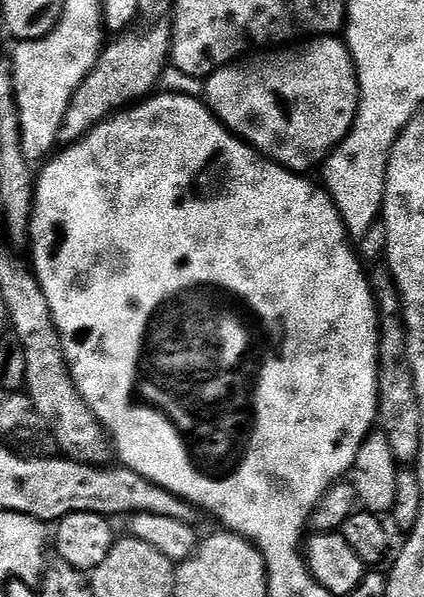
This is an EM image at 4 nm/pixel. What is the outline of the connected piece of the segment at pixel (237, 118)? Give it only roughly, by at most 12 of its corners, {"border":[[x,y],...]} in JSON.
{"border":[[338,36],[270,48],[204,82],[214,115],[295,172],[358,115]]}

